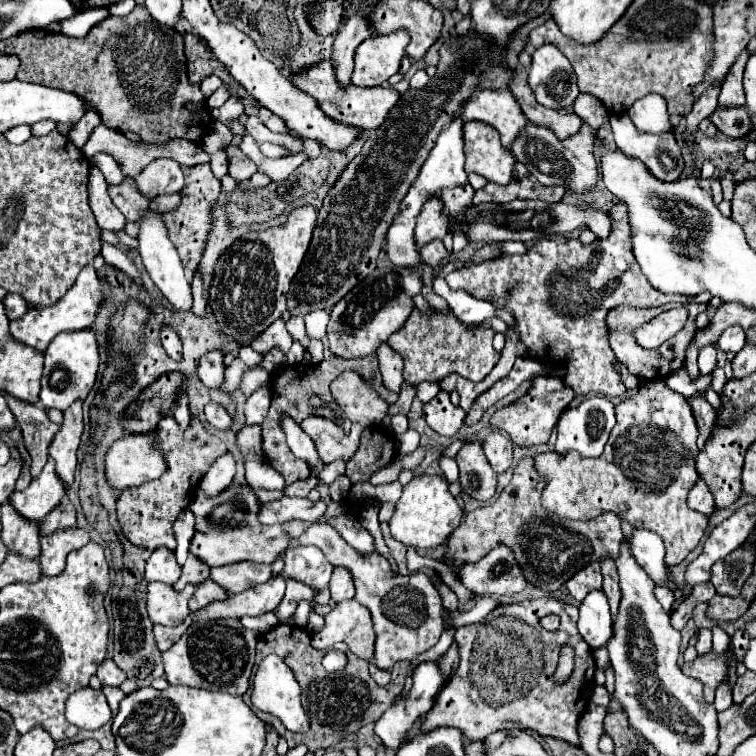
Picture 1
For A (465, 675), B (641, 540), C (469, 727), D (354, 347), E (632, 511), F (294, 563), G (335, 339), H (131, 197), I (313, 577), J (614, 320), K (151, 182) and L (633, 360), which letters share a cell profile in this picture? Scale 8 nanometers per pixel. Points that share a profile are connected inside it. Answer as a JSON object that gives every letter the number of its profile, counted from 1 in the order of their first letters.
{"A":1,"B":2,"C":1,"D":3,"E":4,"F":5,"G":3,"H":6,"I":5,"J":7,"K":8,"L":7}

